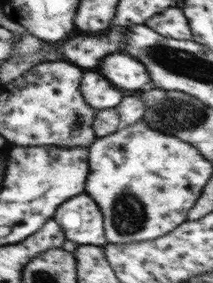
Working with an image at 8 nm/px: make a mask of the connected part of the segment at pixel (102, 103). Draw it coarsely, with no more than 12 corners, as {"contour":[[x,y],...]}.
{"contour":[[84,73],[80,89],[94,110],[116,107],[124,97],[100,73]]}

